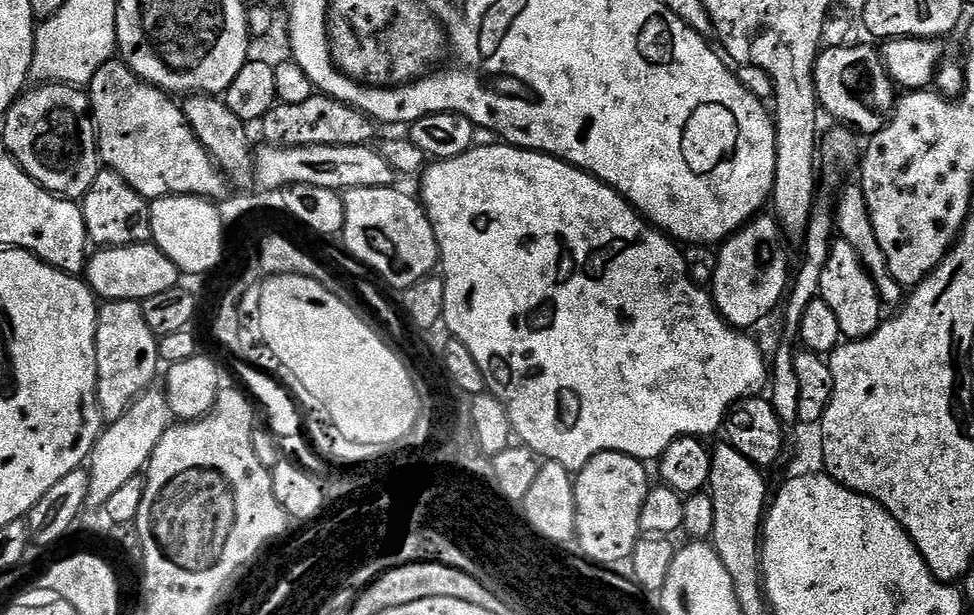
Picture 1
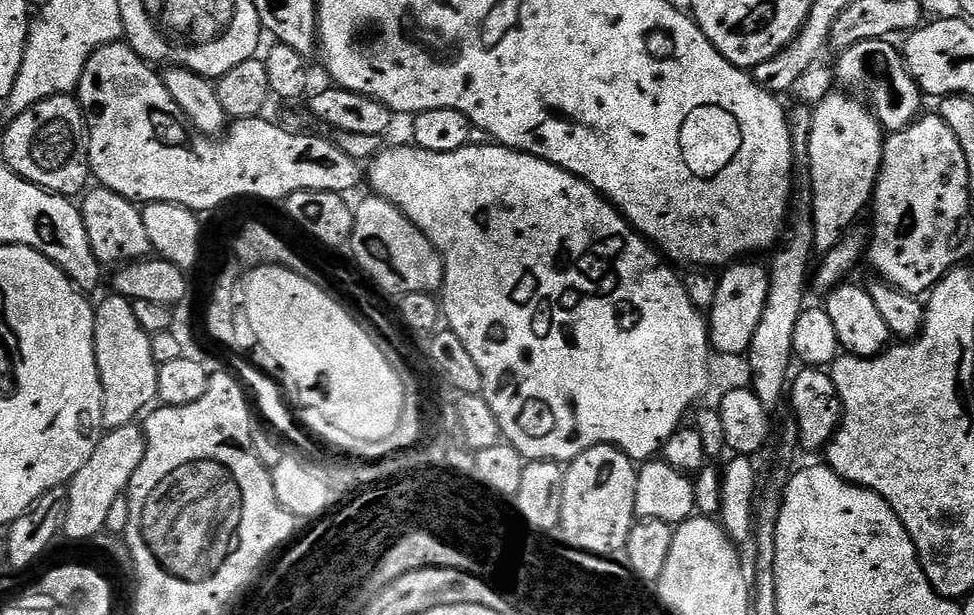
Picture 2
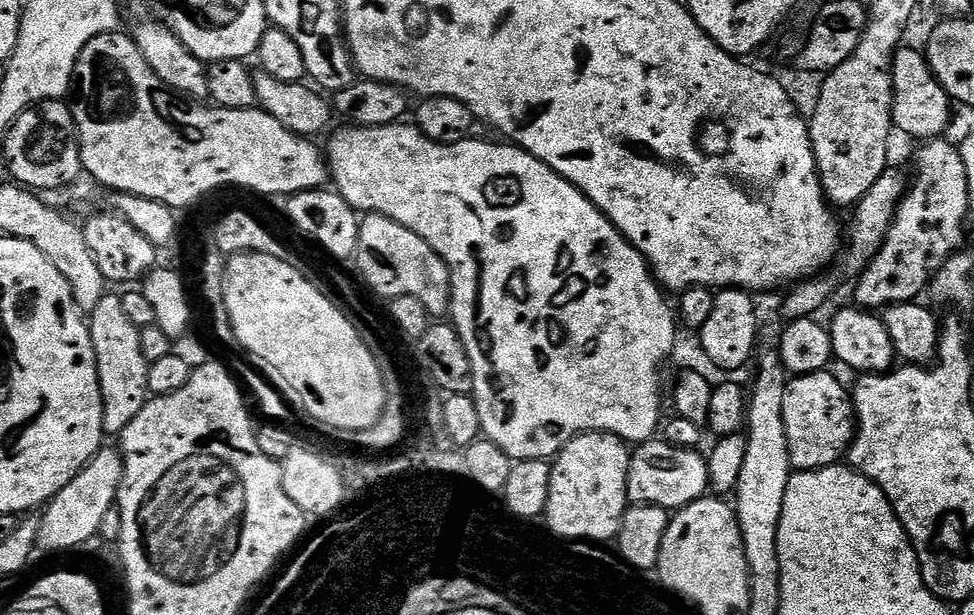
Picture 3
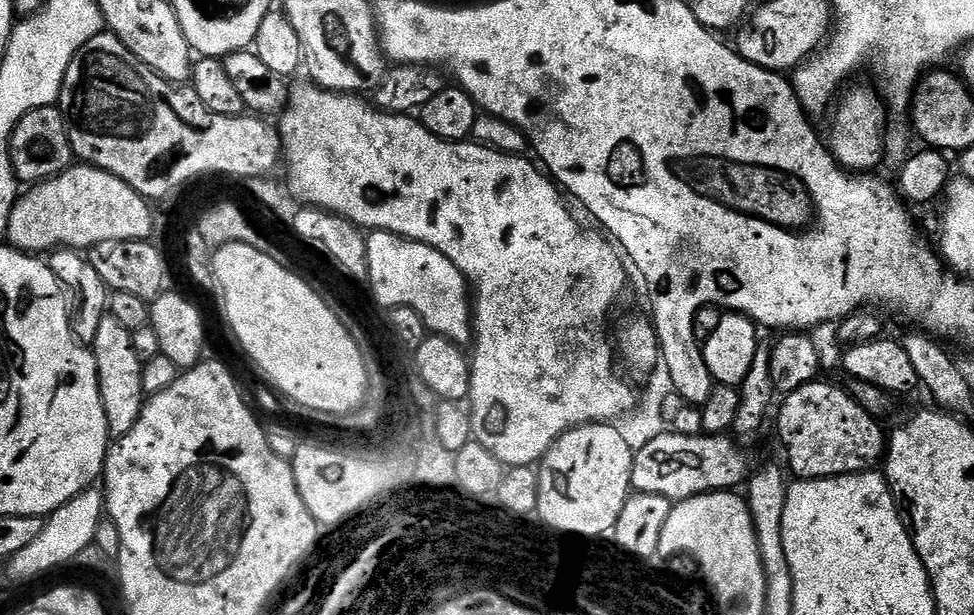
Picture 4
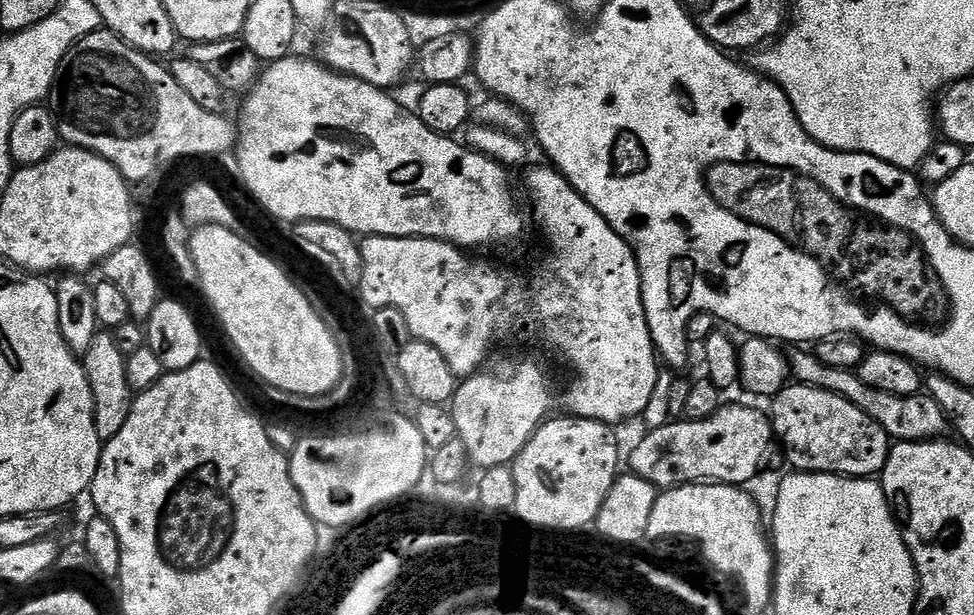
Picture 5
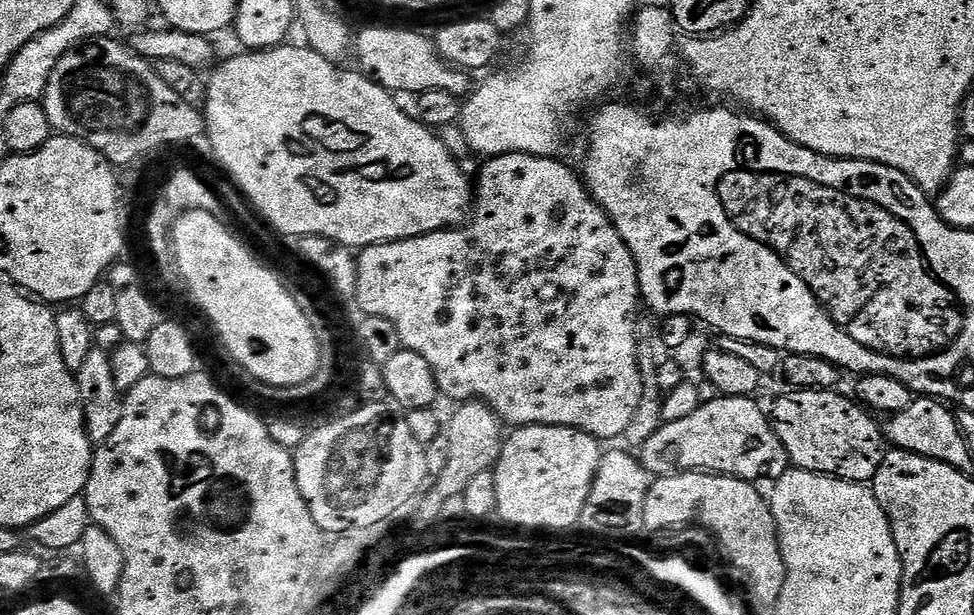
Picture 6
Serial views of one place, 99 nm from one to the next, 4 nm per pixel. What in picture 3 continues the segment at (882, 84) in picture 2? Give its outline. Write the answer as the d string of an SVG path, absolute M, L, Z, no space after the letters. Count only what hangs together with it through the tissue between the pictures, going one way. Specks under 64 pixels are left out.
M901 46L897 49L892 64L893 110L892 123L895 131L905 132L919 142L927 142L943 137L952 120L954 102L946 90L934 78L928 65L928 57L916 48Z

